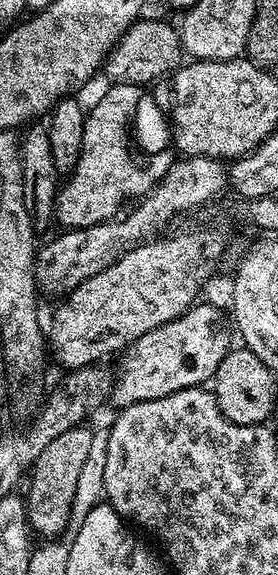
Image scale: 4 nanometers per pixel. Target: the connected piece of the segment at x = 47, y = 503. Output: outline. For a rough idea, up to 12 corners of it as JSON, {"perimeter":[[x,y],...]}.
{"perimeter":[[87,426],[66,429],[30,468],[26,510],[40,537],[69,526]]}

